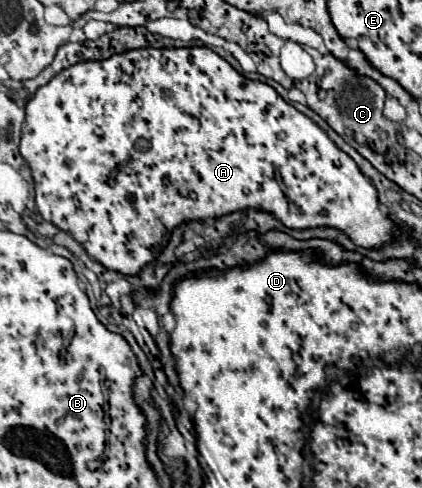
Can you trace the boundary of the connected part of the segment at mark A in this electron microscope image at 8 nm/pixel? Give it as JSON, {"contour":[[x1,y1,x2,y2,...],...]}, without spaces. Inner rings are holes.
{"contour":[[137,48,121,54,113,54,107,60,89,60,73,64,61,70,51,82,41,86,27,104,27,118,21,132,21,156,27,160,33,182,35,182,35,204,39,214,55,224,59,230,71,232,77,242,83,244,87,254,101,262,109,270,121,274,137,274,145,264,155,260,169,240,169,232,185,220,207,220,219,218,241,208,261,208,273,212,287,228,313,228,313,226,335,226,349,234,349,238,363,248,379,248,401,230,393,220,379,210,377,190,367,180,357,164,339,150,333,140,305,114,287,104,269,84,259,80,247,80,231,64,227,64,213,50,199,48]]}

